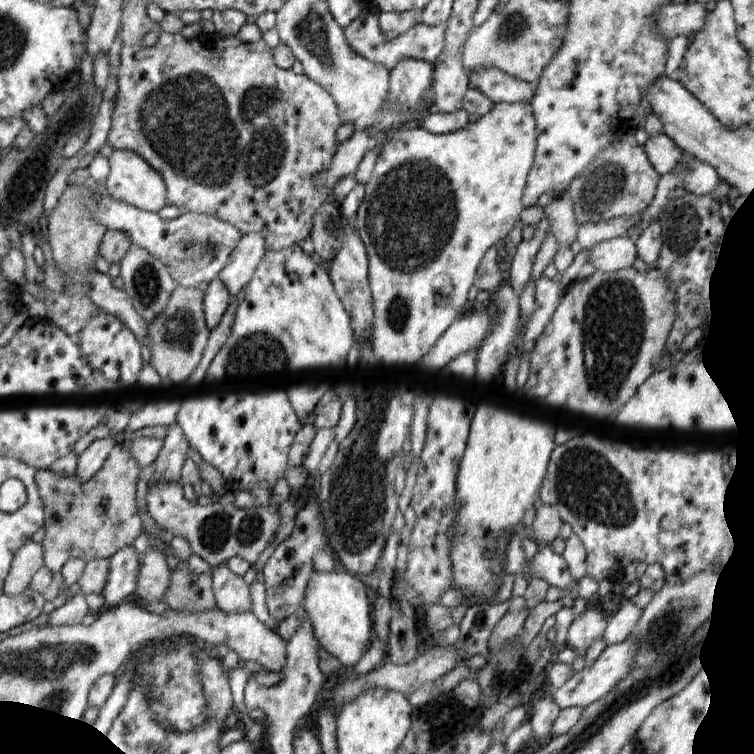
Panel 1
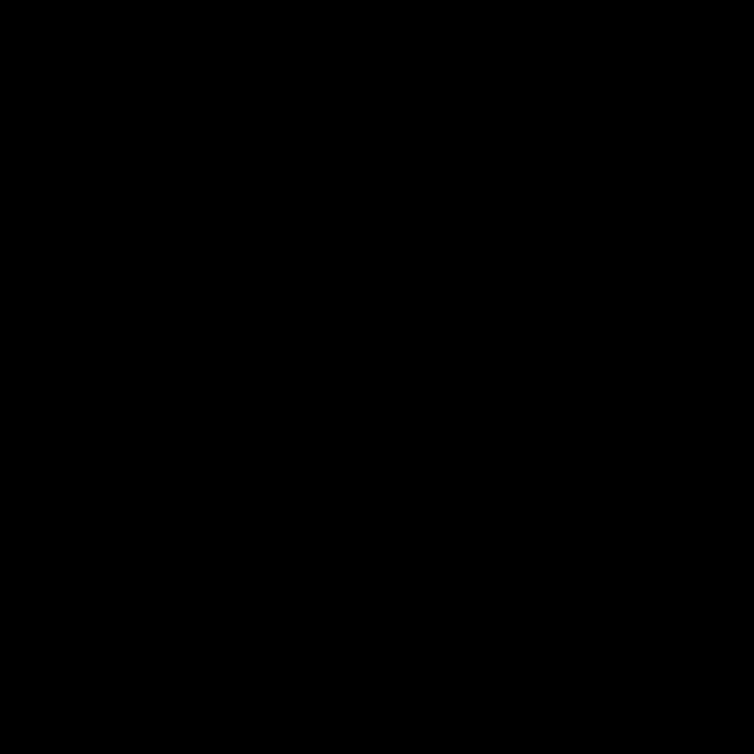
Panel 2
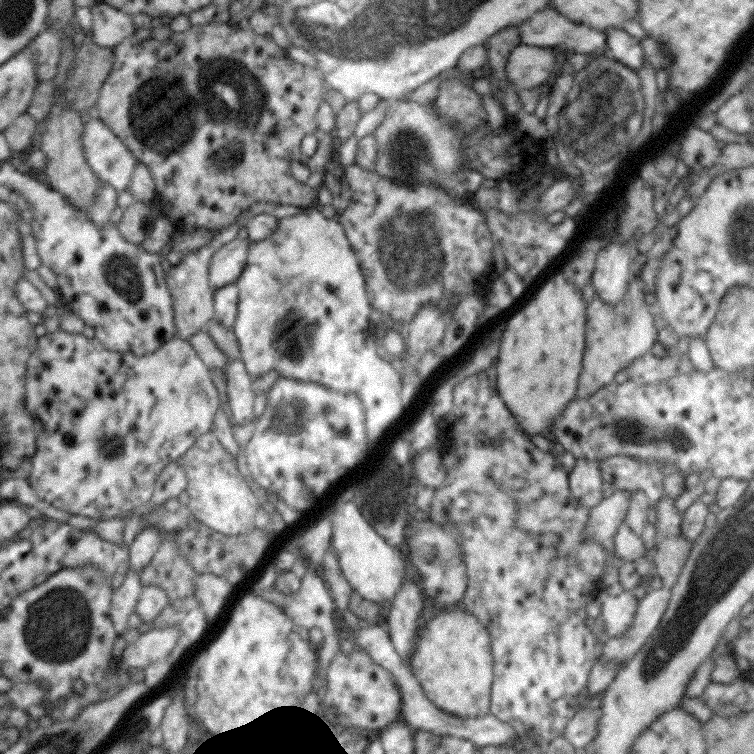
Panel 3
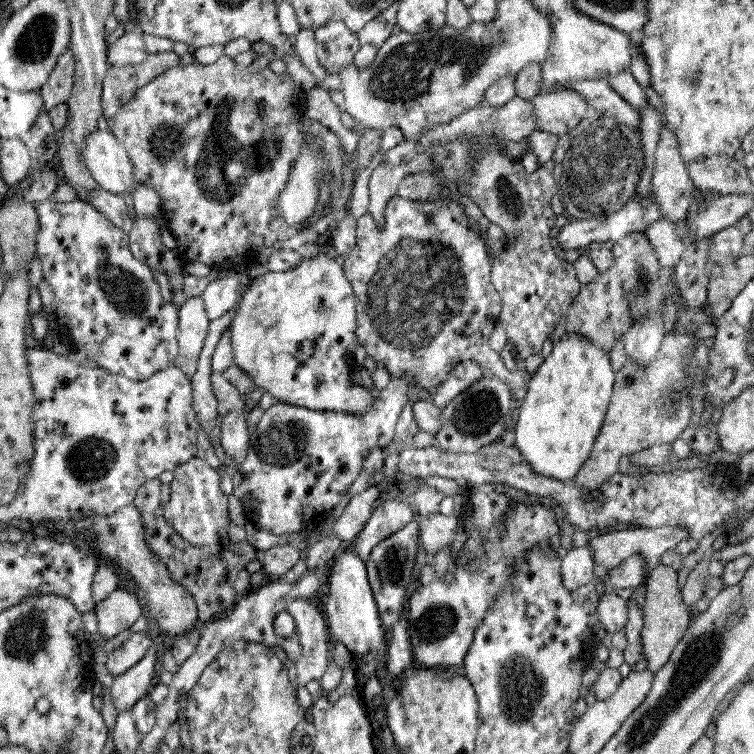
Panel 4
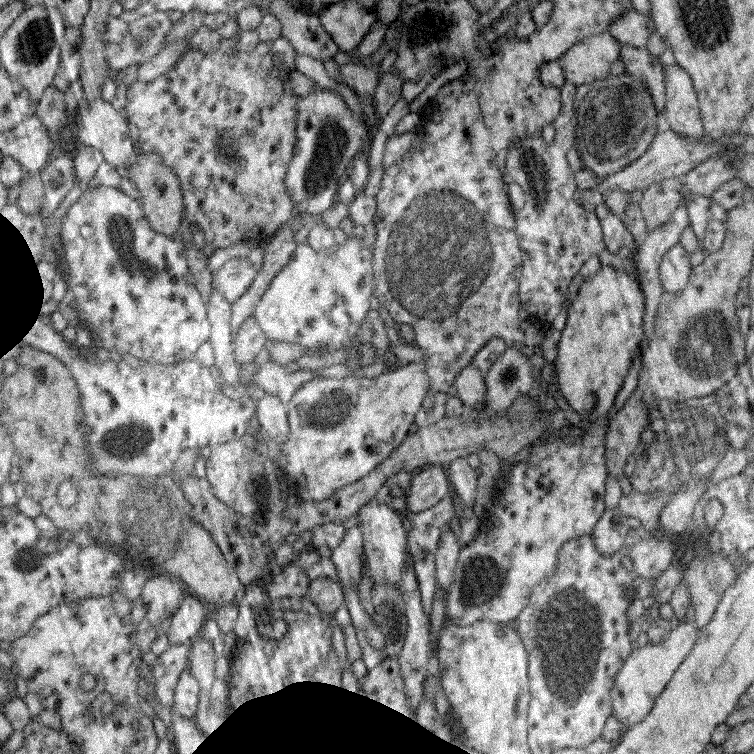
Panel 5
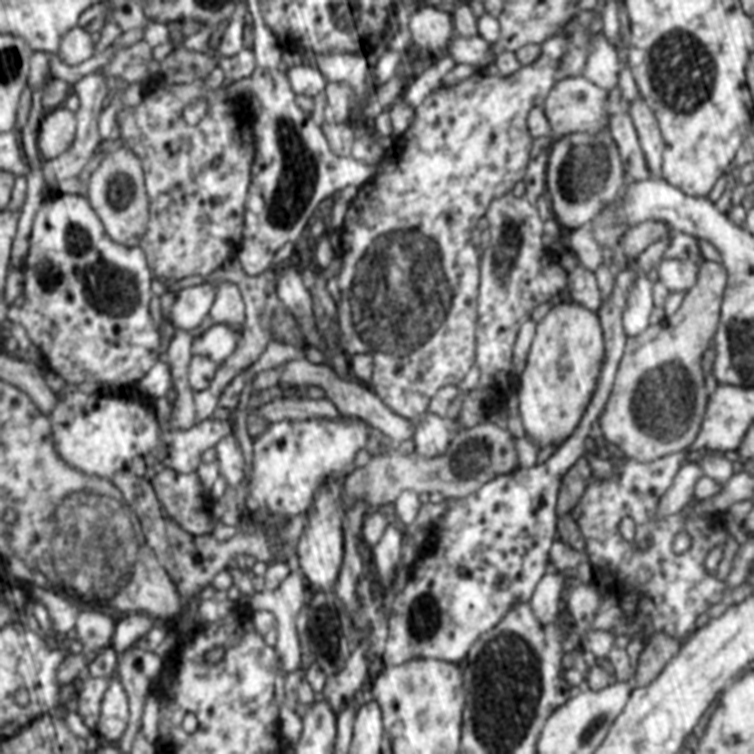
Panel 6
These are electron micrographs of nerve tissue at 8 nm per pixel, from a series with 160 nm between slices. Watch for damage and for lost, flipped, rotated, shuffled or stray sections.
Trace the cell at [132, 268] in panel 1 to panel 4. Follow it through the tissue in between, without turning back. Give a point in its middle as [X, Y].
[194, 323]

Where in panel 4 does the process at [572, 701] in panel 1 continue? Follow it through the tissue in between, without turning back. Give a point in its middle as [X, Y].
[600, 724]

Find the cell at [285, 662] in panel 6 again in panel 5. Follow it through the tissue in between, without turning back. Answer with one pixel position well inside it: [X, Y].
[347, 557]

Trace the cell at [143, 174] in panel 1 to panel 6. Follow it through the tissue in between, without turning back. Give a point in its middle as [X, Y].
[58, 135]

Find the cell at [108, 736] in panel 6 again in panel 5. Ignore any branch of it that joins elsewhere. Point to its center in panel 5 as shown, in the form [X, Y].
[186, 698]

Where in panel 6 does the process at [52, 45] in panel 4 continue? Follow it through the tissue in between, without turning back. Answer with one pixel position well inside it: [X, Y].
[1, 72]

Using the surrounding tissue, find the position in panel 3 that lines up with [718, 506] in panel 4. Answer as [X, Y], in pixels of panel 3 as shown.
[710, 424]

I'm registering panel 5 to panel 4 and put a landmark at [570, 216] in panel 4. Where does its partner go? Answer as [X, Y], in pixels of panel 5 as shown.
[596, 168]

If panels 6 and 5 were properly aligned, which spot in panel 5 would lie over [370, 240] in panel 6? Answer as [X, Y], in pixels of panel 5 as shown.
[398, 205]

